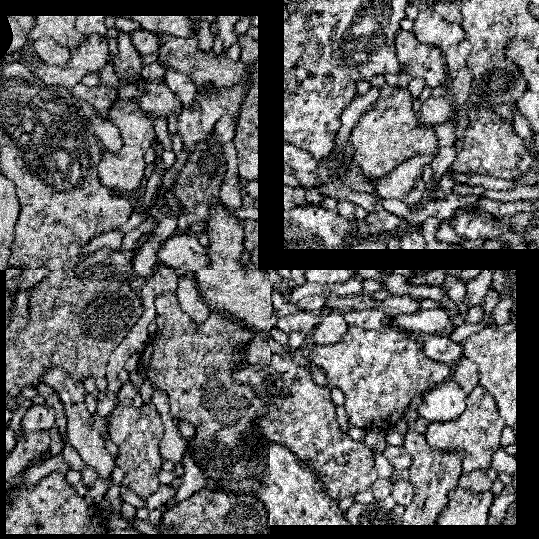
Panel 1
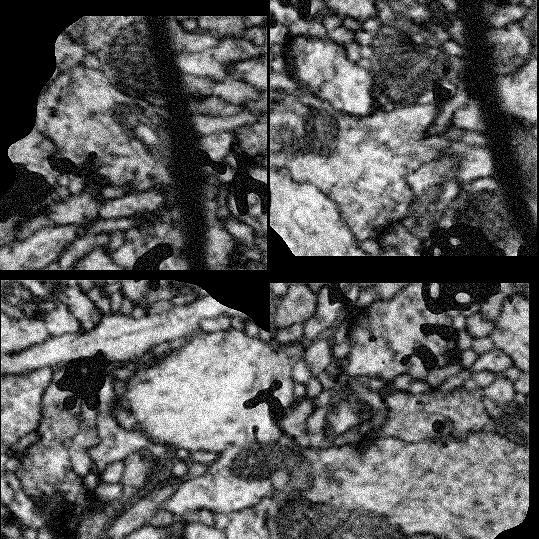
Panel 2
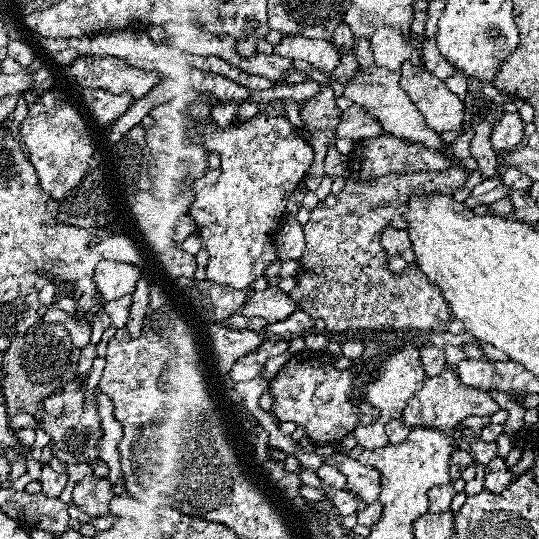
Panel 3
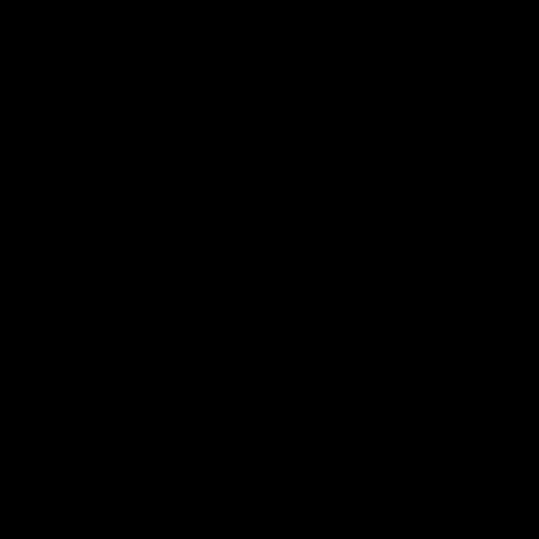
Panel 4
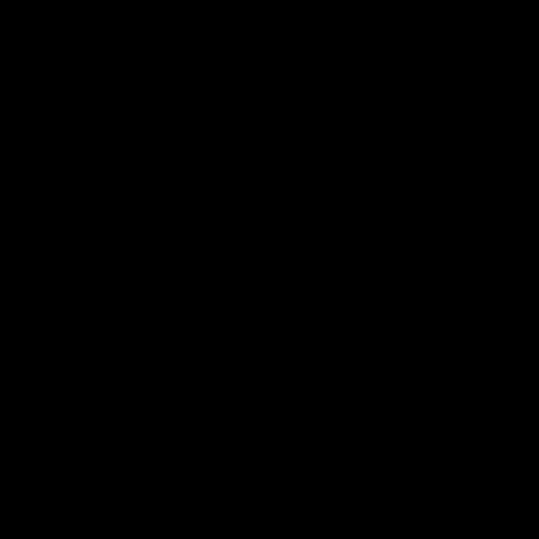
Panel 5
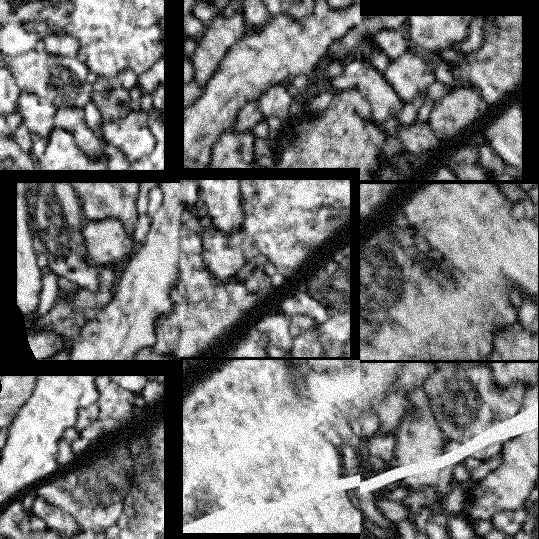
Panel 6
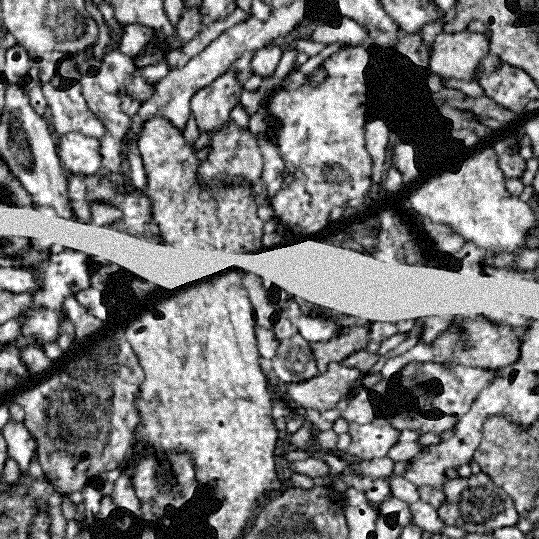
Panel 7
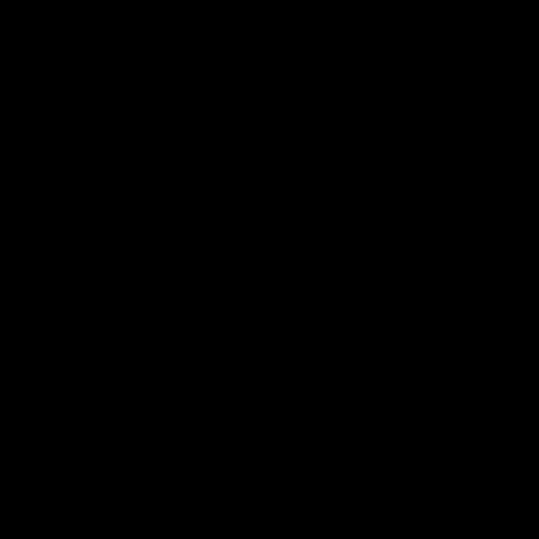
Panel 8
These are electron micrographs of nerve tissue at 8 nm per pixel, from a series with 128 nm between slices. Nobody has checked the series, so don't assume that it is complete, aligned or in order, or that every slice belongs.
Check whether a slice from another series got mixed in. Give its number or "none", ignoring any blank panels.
none

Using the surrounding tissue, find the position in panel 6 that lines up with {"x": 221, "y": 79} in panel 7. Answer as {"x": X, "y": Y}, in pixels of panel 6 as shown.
{"x": 239, "y": 121}

